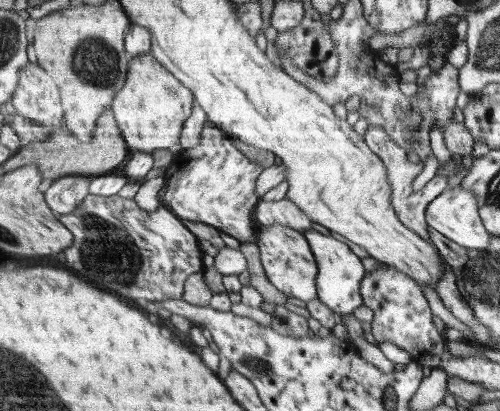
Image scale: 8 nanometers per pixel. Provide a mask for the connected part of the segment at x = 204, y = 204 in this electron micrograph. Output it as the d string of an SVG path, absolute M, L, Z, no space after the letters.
M207 120L201 133L201 142L193 148L181 151L167 167L164 173L167 186L164 206L181 219L213 225L221 233L236 236L241 242L256 242L259 226L255 219L255 211L263 199L257 194L257 179L263 170L264 167L251 160L234 144L229 135Z

